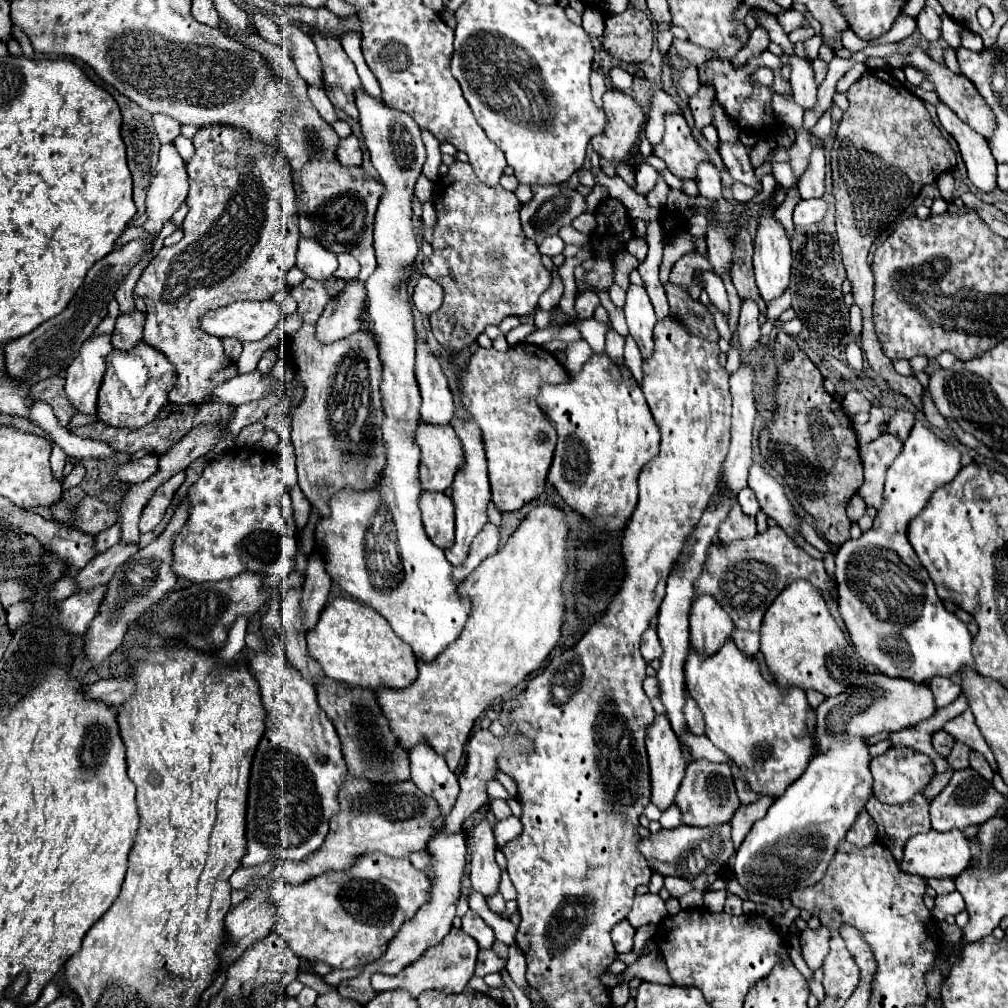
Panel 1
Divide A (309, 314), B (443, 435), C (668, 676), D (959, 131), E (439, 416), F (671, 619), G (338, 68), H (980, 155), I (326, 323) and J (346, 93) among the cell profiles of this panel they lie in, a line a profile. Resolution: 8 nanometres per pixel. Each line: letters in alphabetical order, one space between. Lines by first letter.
A
B
C F
D H
E
G J
I

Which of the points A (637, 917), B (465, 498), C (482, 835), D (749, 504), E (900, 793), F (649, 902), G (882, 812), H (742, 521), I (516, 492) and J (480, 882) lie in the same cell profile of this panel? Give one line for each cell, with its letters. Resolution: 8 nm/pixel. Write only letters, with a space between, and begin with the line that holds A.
A F
B
C J
D
E
G
H
I

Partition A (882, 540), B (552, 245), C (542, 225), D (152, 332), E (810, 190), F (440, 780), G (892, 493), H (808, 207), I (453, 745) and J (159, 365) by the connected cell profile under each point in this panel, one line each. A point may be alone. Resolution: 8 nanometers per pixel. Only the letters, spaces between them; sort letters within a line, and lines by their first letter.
A G
B
C
D
E
F
H
I
J

